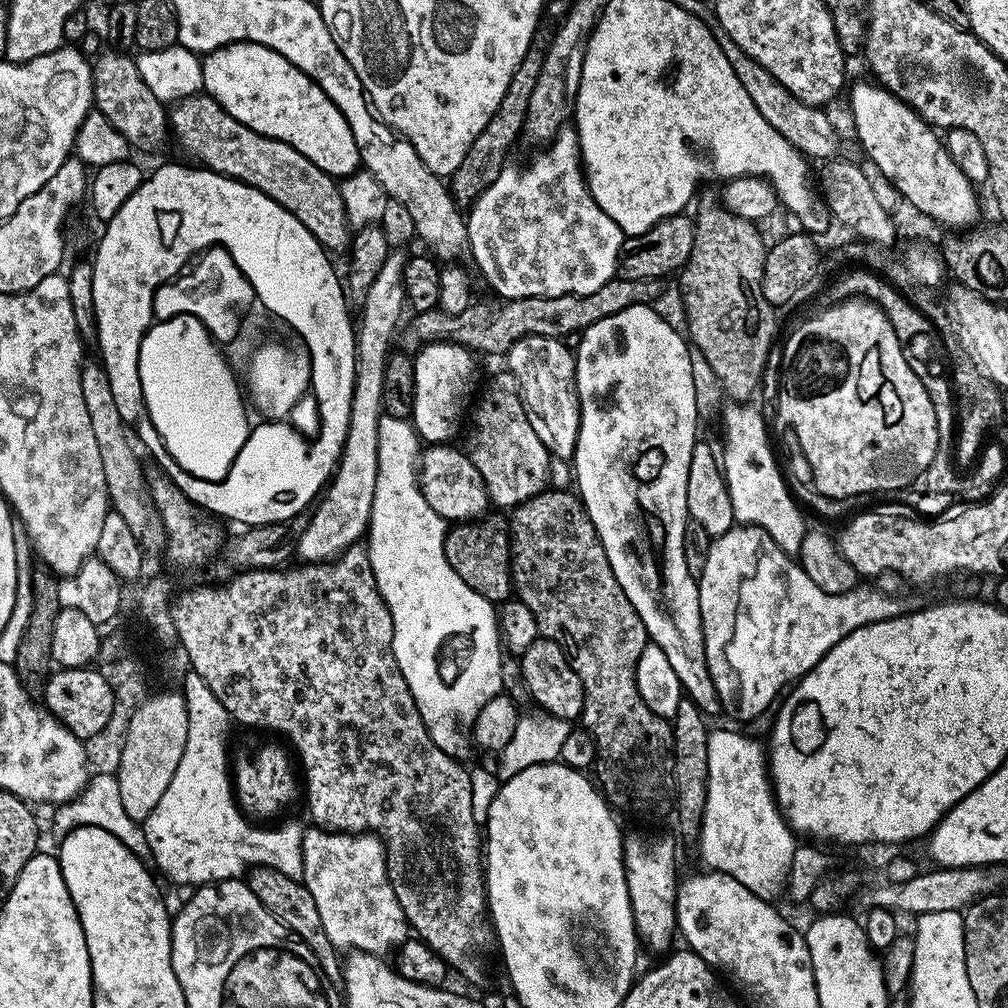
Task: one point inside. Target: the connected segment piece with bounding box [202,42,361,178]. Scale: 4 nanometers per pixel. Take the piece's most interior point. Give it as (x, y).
(251, 82)

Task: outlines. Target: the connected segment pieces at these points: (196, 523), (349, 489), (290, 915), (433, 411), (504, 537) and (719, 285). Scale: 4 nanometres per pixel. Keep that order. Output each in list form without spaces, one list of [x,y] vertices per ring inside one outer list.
[[[155,471],[147,473],[148,493],[152,495],[156,515],[164,524],[169,562],[177,564],[180,568],[192,568],[195,564],[207,565],[221,551],[225,543],[226,537],[224,538],[223,530],[216,525],[219,523],[211,515],[197,508],[192,503],[192,499],[169,476],[164,475],[163,471]]]
[[[389,251],[386,262],[382,262],[382,270],[363,295],[364,310],[358,316],[356,331],[354,394],[350,402],[344,450],[340,453],[334,479],[315,505],[316,513],[311,513],[305,533],[297,544],[295,555],[301,557],[304,564],[331,562],[347,548],[359,545],[365,539],[374,506],[374,486],[378,482],[378,422],[385,415],[384,379],[389,355],[394,348],[392,339],[397,339],[402,324],[400,315],[406,312],[404,267],[407,262],[408,256],[403,251]]]
[[[259,866],[253,867],[247,873],[246,883],[248,889],[258,898],[258,902],[266,906],[271,916],[278,918],[278,922],[285,924],[299,940],[306,942],[306,946],[310,946],[314,958],[318,958],[328,981],[337,986],[343,985],[341,957],[336,957],[339,956],[338,949],[332,945],[330,938],[326,938],[326,930],[322,930],[322,917],[318,915],[318,906],[314,902],[314,897],[310,895],[308,887],[300,880],[292,880],[278,870]]]
[[[451,342],[425,343],[415,353],[410,423],[425,445],[455,441],[459,420],[463,416],[465,419],[470,408],[464,399],[471,394],[476,380],[476,360],[467,348]]]
[[[485,514],[478,520],[460,522],[448,528],[448,537],[444,540],[446,562],[482,598],[493,602],[503,602],[513,595],[512,587],[512,537],[510,520],[507,515]]]
[[[724,207],[704,208],[695,213],[694,246],[690,258],[679,273],[680,296],[684,299],[684,316],[688,319],[687,339],[695,351],[710,362],[710,370],[718,378],[724,395],[732,402],[748,402],[753,398],[760,379],[764,376],[764,367],[768,364],[768,351],[772,348],[772,339],[776,336],[777,309],[762,294],[762,274],[764,273],[764,254],[766,243],[760,237],[755,223],[730,214]]]

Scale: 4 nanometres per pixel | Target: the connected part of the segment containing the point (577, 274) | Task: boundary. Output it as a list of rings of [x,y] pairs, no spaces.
[[[565,126],[561,128],[560,133],[552,139],[551,144],[541,147],[537,152],[540,153],[525,168],[519,168],[514,162],[506,163],[498,174],[498,178],[494,178],[494,182],[490,182],[490,186],[486,186],[486,190],[482,190],[482,194],[476,200],[475,207],[471,209],[472,216],[476,219],[476,228],[474,224],[474,244],[477,244],[476,264],[480,267],[481,274],[488,279],[489,286],[505,301],[526,299],[531,296],[585,296],[586,294],[594,294],[594,290],[606,286],[606,282],[617,279],[618,254],[622,242],[626,239],[624,231],[618,226],[618,222],[614,222],[614,218],[610,218],[610,214],[606,214],[606,210],[602,210],[602,206],[596,204],[595,198],[590,194],[586,173],[580,158],[580,139],[575,127]]]

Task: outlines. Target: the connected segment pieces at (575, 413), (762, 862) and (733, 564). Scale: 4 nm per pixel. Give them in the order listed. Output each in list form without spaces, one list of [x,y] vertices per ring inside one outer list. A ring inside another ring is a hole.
[[[526,336],[513,342],[506,355],[507,371],[518,382],[530,426],[559,461],[571,461],[580,429],[580,403],[576,393],[576,358],[563,339]]]
[[[728,728],[709,731],[709,778],[708,793],[705,798],[704,817],[701,820],[701,832],[698,845],[709,869],[730,874],[737,878],[752,893],[772,900],[781,895],[793,862],[798,842],[792,827],[784,820],[780,807],[776,804],[776,793],[772,790],[772,781],[768,770],[768,757],[763,743],[759,744],[752,736],[743,736],[740,732],[731,732]]]
[[[753,524],[733,526],[726,534],[715,537],[710,554],[706,558],[706,570],[702,570],[702,574],[698,577],[698,583],[700,586],[700,617],[704,627],[704,645],[706,646],[706,662],[710,670],[710,678],[714,678],[714,686],[718,690],[721,709],[725,713],[730,712],[736,720],[752,720],[755,716],[762,715],[772,703],[774,703],[773,705],[777,703],[778,697],[785,689],[795,685],[800,677],[820,663],[824,655],[834,645],[842,642],[842,638],[846,638],[851,632],[860,628],[856,625],[856,612],[852,612],[852,600],[848,600],[847,592],[840,595],[824,593],[807,577],[799,563],[796,563],[787,553],[777,547],[774,540],[770,538],[770,534],[766,534],[766,530],[755,528]]]

